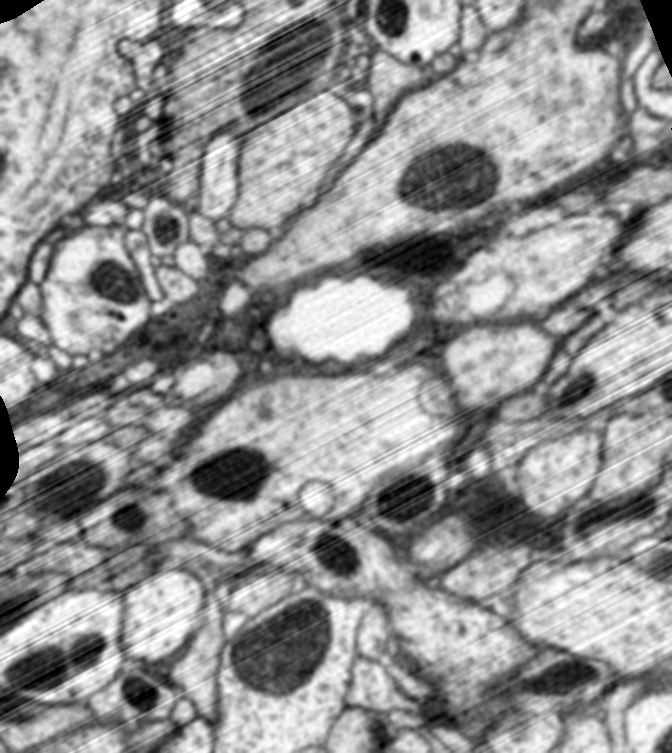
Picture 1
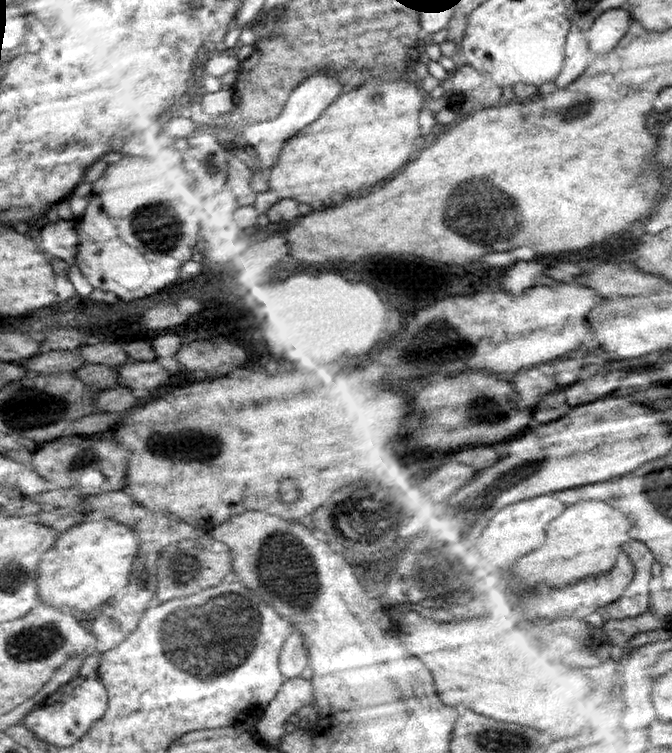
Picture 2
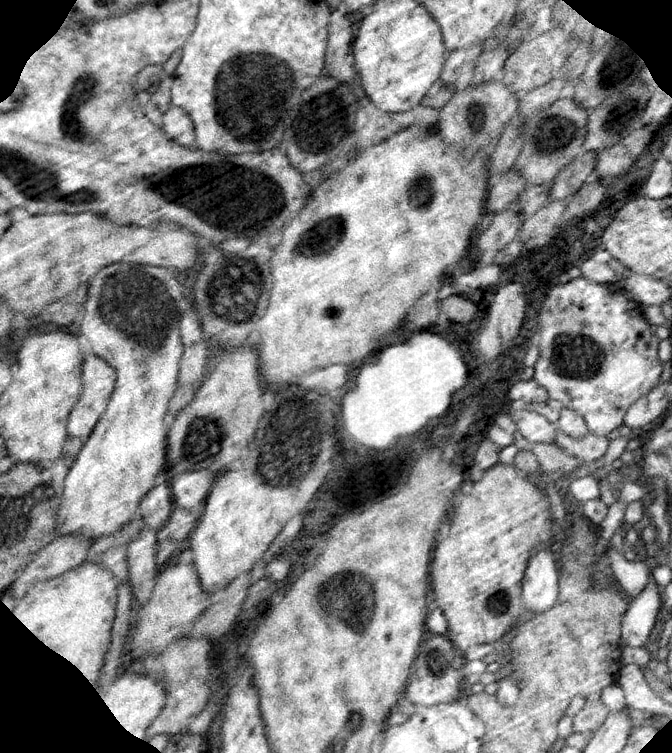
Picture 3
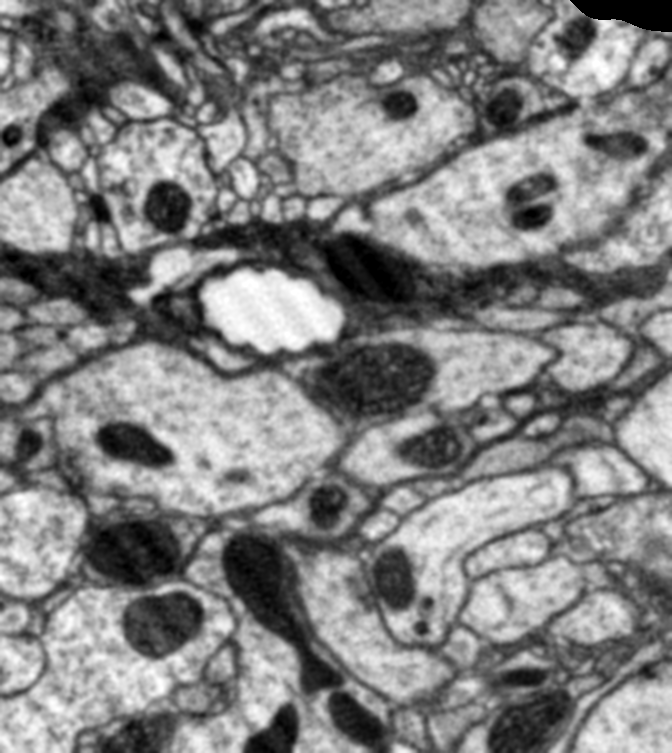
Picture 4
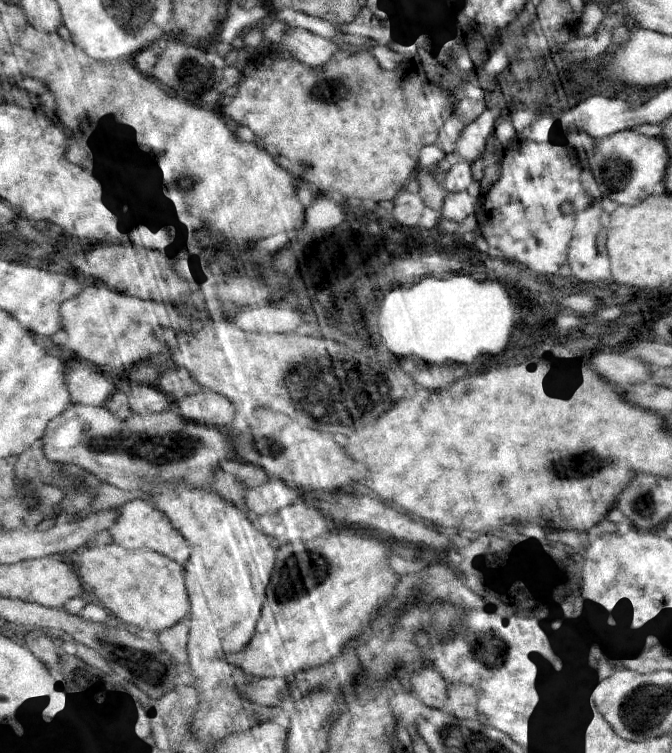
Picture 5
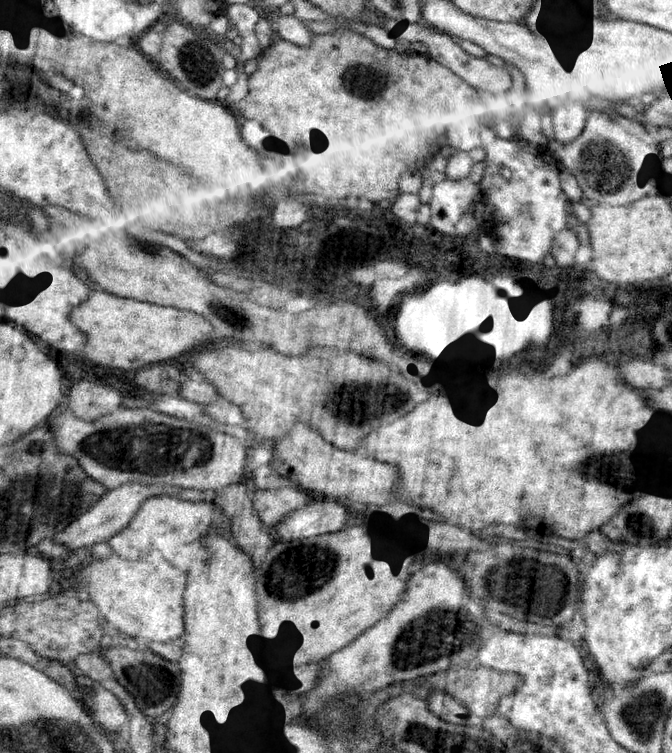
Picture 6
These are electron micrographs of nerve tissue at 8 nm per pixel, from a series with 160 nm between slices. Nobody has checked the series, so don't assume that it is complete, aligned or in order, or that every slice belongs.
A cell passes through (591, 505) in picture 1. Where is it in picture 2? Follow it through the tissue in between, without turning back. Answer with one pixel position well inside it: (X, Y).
(586, 597)

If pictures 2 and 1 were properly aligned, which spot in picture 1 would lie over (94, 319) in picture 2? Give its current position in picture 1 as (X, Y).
(81, 387)

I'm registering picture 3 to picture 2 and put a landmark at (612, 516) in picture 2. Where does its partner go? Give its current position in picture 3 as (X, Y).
(32, 466)

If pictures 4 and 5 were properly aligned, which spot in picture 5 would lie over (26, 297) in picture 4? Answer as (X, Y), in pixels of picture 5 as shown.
(652, 336)

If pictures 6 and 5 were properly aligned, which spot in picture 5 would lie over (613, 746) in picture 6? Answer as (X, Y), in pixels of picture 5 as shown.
(623, 743)

